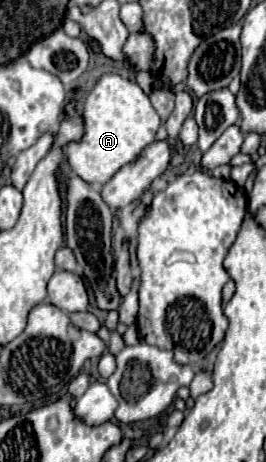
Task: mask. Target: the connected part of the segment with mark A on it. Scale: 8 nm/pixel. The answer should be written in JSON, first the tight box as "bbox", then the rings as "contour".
{"bbox":[66,75,160,183],"contour":[[[102,75],[94,89],[88,93],[82,107],[86,135],[78,143],[70,143],[66,149],[68,163],[78,177],[86,183],[106,183],[110,177],[134,161],[140,151],[156,139],[160,117],[150,103],[150,97],[138,87],[136,81],[128,81],[120,75]]]}

